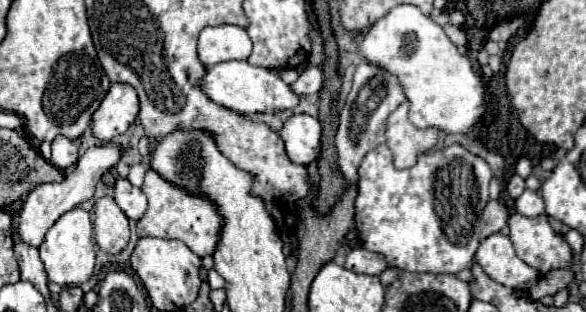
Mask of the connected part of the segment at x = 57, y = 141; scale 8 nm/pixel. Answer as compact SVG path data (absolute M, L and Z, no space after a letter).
M63 135L55 137L51 143L51 163L59 169L67 169L75 165L79 159L79 141L67 139Z

